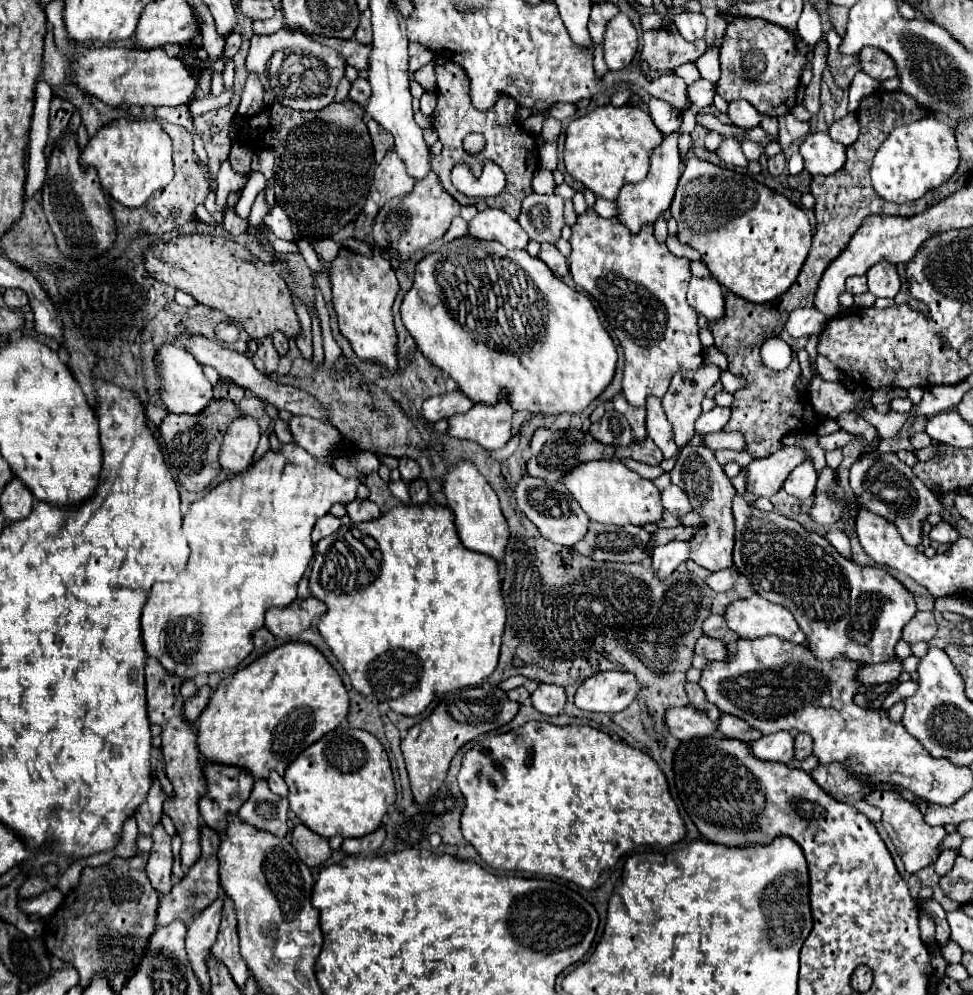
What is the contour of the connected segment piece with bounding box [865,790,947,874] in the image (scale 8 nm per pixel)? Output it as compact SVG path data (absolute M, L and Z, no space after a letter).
M875 790L871 792L867 798L865 798L869 804L881 808L883 812L883 826L887 830L887 834L891 836L893 844L897 846L897 852L905 864L905 870L909 874L917 874L919 870L935 864L935 860L939 858L941 850L939 850L939 844L943 842L943 838L947 836L945 828L943 826L929 826L925 820L923 820L923 814L919 812L919 808L905 800L899 792L885 792L885 790Z

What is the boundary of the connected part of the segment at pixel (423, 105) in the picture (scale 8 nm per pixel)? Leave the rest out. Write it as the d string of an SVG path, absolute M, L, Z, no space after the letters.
M425 92L420 98L420 111L426 116L432 116L437 105L437 97L434 93Z

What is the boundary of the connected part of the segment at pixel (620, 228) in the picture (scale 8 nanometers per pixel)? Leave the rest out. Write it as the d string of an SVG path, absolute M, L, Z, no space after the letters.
M589 208L585 214L577 216L577 222L571 226L571 256L569 270L579 288L583 288L603 312L607 330L619 340L625 354L625 372L623 372L623 394L629 404L645 406L647 396L663 396L671 376L679 370L695 370L703 362L703 346L699 342L697 312L687 302L687 286L691 280L691 260L677 258L667 250L667 244L657 242L653 224L641 228L639 234L631 236L625 224L619 224L615 218L601 218Z

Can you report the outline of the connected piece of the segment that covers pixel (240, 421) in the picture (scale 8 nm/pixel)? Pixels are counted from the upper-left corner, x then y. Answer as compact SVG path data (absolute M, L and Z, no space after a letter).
M241 414L233 420L223 436L219 464L225 472L241 472L253 462L253 452L259 442L259 424L253 416Z

